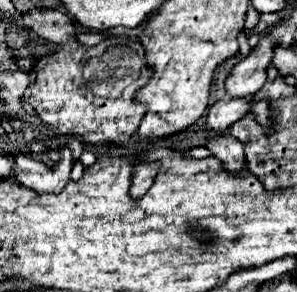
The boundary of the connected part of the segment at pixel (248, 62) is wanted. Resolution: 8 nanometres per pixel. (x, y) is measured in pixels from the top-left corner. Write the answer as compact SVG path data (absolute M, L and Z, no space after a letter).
M263 37L257 47L253 47L253 51L233 67L225 79L225 91L229 97L251 97L265 85L265 71L271 63L275 45L277 43L271 37Z

